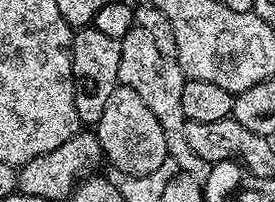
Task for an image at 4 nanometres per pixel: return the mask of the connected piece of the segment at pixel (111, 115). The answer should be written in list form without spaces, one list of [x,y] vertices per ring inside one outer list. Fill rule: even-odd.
[[[119,85],[112,97],[108,97],[108,105],[96,125],[96,134],[105,162],[111,163],[122,177],[152,173],[152,169],[160,169],[160,165],[168,157],[160,121],[156,121],[152,109],[144,105],[144,100],[131,87]]]

